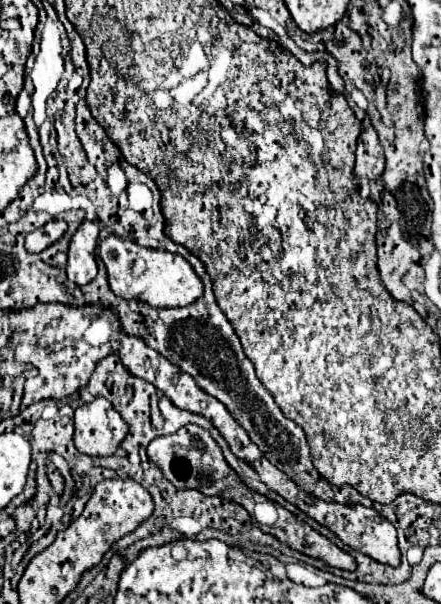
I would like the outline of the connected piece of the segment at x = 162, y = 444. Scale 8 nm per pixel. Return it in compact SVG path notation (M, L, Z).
M194 423L184 425L172 435L156 437L148 449L148 457L164 471L166 479L178 487L178 489L198 489L204 495L218 495L218 497L228 497L240 503L240 477L238 473L226 463L222 449L218 443L210 437L210 433Z

